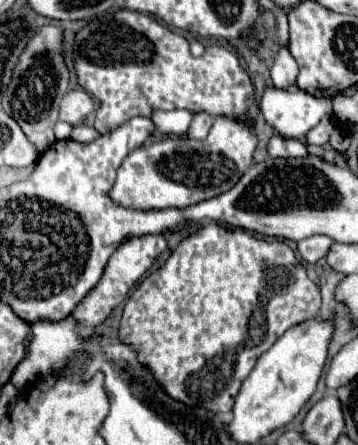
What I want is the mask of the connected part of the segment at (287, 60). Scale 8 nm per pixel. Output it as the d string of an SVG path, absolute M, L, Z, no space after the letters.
M281 48L271 66L271 80L273 80L275 88L287 88L287 86L295 84L297 72L299 72L297 62L293 60L293 56L289 54L287 48Z

